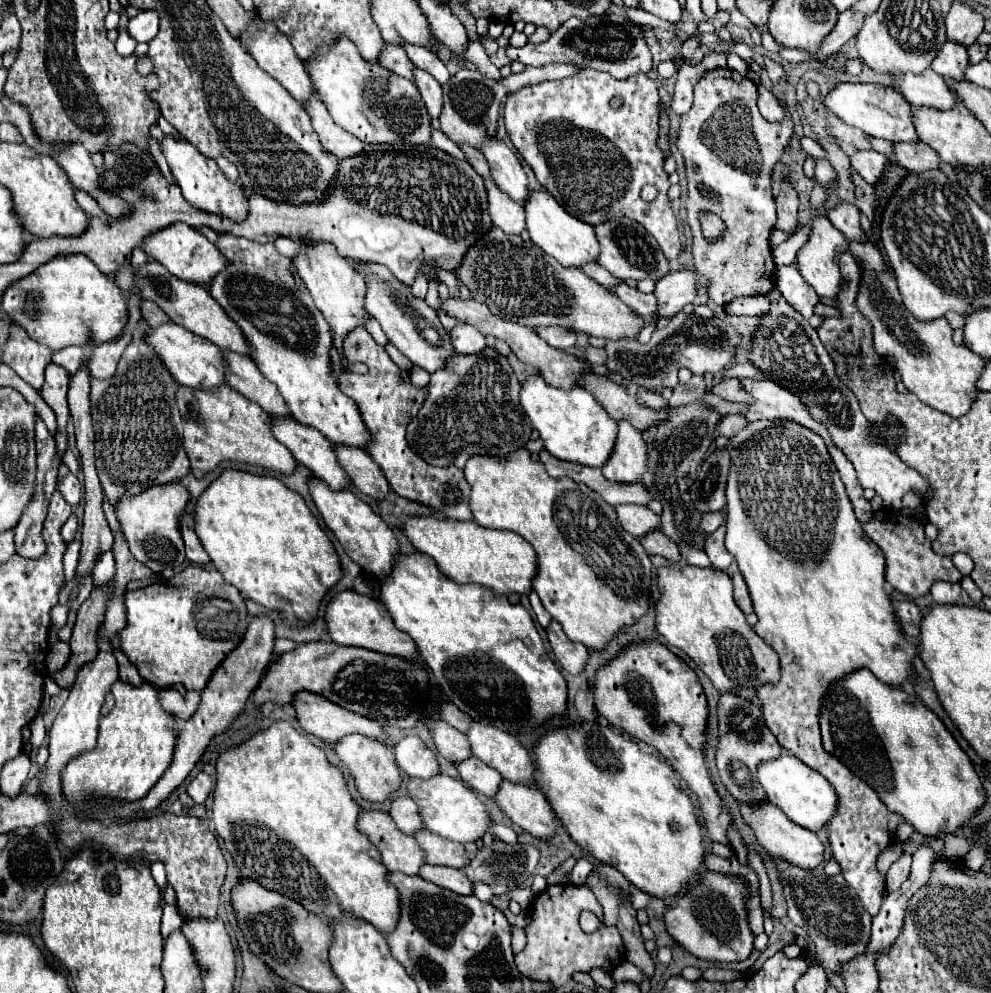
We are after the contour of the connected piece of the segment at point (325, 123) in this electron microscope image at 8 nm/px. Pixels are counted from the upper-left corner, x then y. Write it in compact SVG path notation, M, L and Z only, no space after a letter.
M316 95L304 105L308 115L312 117L312 123L314 123L314 129L320 137L320 143L332 151L338 159L346 159L346 157L356 157L356 155L362 155L366 145L352 137L348 131L344 131L340 125L334 123L334 119L330 117L326 105L316 99Z

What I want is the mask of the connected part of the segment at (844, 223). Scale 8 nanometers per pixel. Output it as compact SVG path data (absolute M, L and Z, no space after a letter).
M850 203L838 205L836 209L828 211L828 219L834 223L836 229L840 229L848 239L852 241L864 241L864 231L860 225L860 211L856 207L852 207Z

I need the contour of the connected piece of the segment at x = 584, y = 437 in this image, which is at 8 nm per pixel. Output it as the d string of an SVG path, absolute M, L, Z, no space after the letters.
M534 375L534 377L528 377L526 383L522 383L520 401L522 401L522 407L524 407L526 415L532 421L532 427L540 431L540 437L544 439L544 449L546 451L550 451L552 455L556 455L562 461L580 463L580 465L586 465L586 467L604 467L606 465L606 461L610 459L610 455L614 451L618 423L606 413L606 409L588 391L584 391L580 387L576 387L572 391L556 389L556 387L550 387L542 379L542 375Z

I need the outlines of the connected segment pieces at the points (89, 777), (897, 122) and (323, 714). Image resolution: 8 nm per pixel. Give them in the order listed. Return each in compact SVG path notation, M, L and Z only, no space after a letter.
M118 681L112 685L112 693L116 705L100 719L96 747L74 757L62 771L62 791L80 811L86 811L86 801L90 797L112 797L122 801L142 799L168 769L176 747L178 735L174 729L174 715L160 705L154 685L142 683L134 687Z
M840 83L834 87L826 99L824 105L844 119L848 125L862 129L864 133L872 137L882 137L890 143L916 143L918 133L912 123L912 105L906 101L902 93L888 85L874 85L874 83Z
M300 693L296 695L294 699L294 709L298 713L298 723L300 727L306 731L306 733L312 733L316 737L320 737L322 741L334 745L338 743L342 737L350 735L350 733L360 733L364 737L370 737L370 739L376 739L376 741L386 741L386 731L382 729L380 723L368 719L368 717L362 717L362 715L356 715L344 707L336 707L336 703L328 703L322 695L310 695L310 693Z

